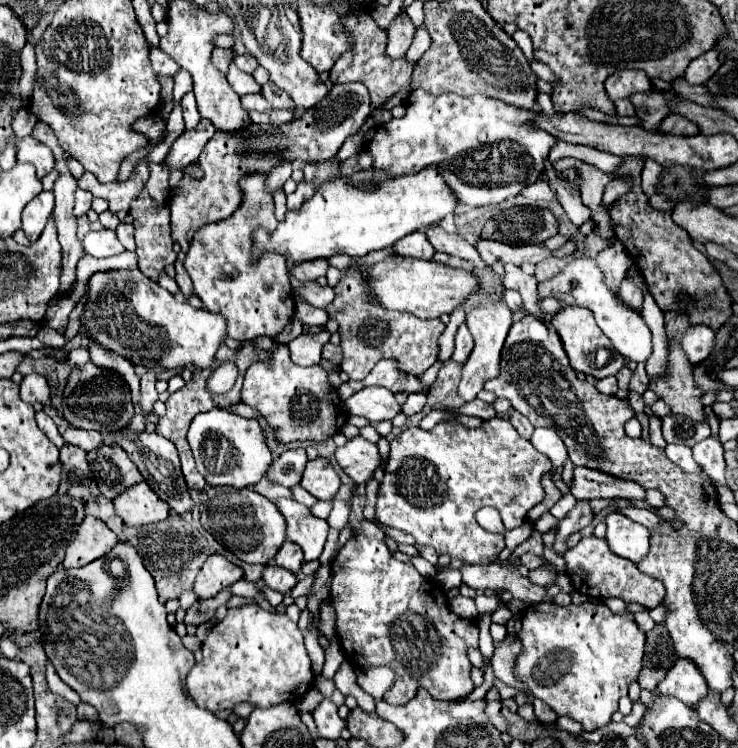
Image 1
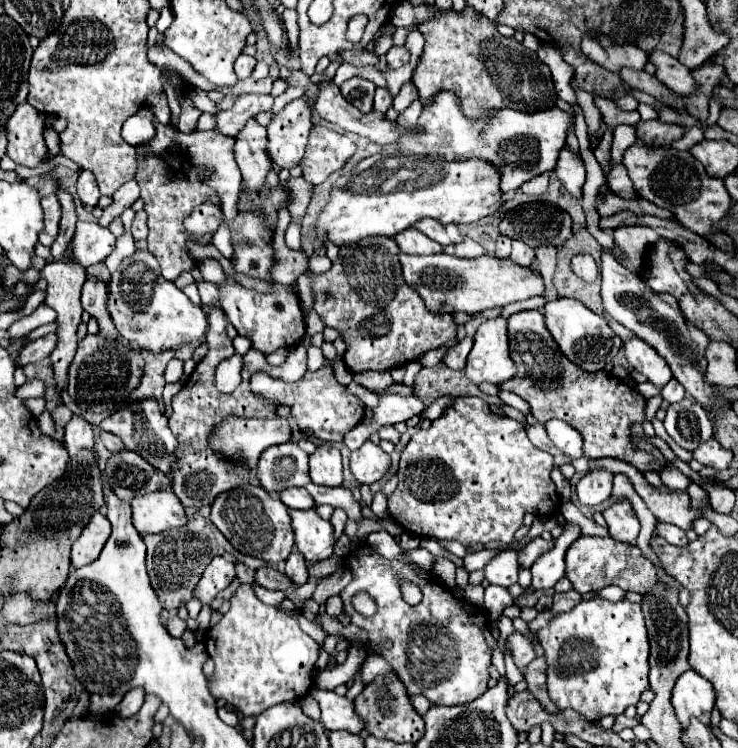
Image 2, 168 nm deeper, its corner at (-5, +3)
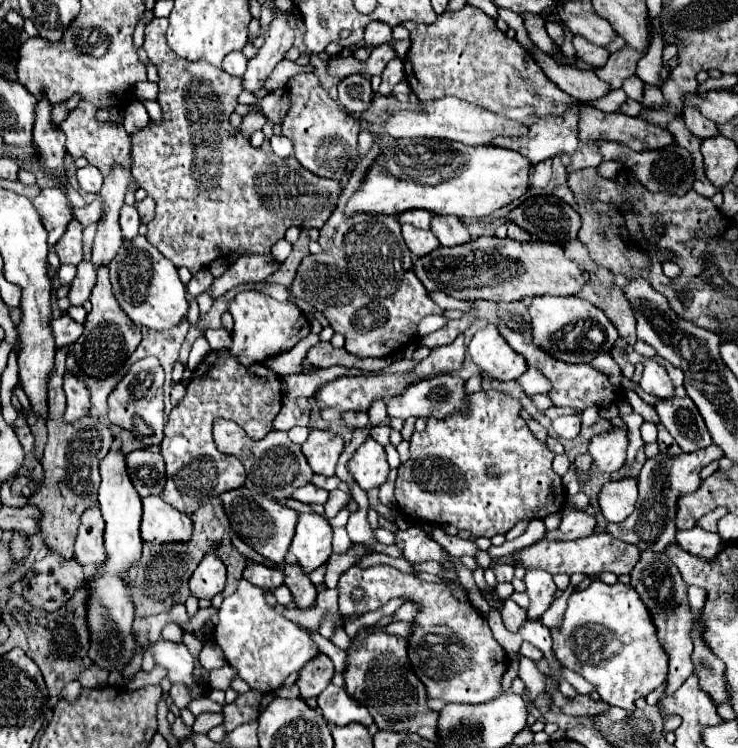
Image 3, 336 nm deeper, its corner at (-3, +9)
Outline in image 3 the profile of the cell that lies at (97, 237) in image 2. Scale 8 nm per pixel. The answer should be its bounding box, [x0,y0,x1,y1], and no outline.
[54,219,84,265]

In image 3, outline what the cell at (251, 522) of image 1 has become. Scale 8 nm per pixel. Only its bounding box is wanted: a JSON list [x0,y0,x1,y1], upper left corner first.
[220,487,298,565]

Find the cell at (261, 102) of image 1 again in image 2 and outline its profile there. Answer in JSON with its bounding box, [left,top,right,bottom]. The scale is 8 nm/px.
[268,97,312,169]

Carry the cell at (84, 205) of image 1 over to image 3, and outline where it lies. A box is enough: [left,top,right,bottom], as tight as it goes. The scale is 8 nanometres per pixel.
[76,165,102,193]

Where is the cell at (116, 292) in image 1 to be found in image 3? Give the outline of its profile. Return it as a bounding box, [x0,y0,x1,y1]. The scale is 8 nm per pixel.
[110,235,188,331]

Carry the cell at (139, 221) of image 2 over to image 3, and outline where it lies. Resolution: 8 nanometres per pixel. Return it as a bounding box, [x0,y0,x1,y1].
[136,197,156,223]

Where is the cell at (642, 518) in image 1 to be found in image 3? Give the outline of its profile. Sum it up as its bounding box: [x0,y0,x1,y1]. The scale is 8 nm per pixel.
[676,527,722,563]

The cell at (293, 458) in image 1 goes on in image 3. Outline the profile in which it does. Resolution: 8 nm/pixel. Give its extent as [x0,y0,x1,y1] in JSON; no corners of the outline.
[214,419,314,499]

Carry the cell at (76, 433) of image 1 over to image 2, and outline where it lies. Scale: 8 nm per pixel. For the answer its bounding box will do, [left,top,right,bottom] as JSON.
[98,431,124,453]

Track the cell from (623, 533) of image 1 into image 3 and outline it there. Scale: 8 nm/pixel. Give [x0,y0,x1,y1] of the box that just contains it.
[600,477,638,523]

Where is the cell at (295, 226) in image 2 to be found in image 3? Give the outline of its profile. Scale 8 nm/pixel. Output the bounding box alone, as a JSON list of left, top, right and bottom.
[270,239,292,263]

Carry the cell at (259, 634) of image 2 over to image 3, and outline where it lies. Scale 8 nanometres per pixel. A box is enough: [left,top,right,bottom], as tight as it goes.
[214,579,318,691]

